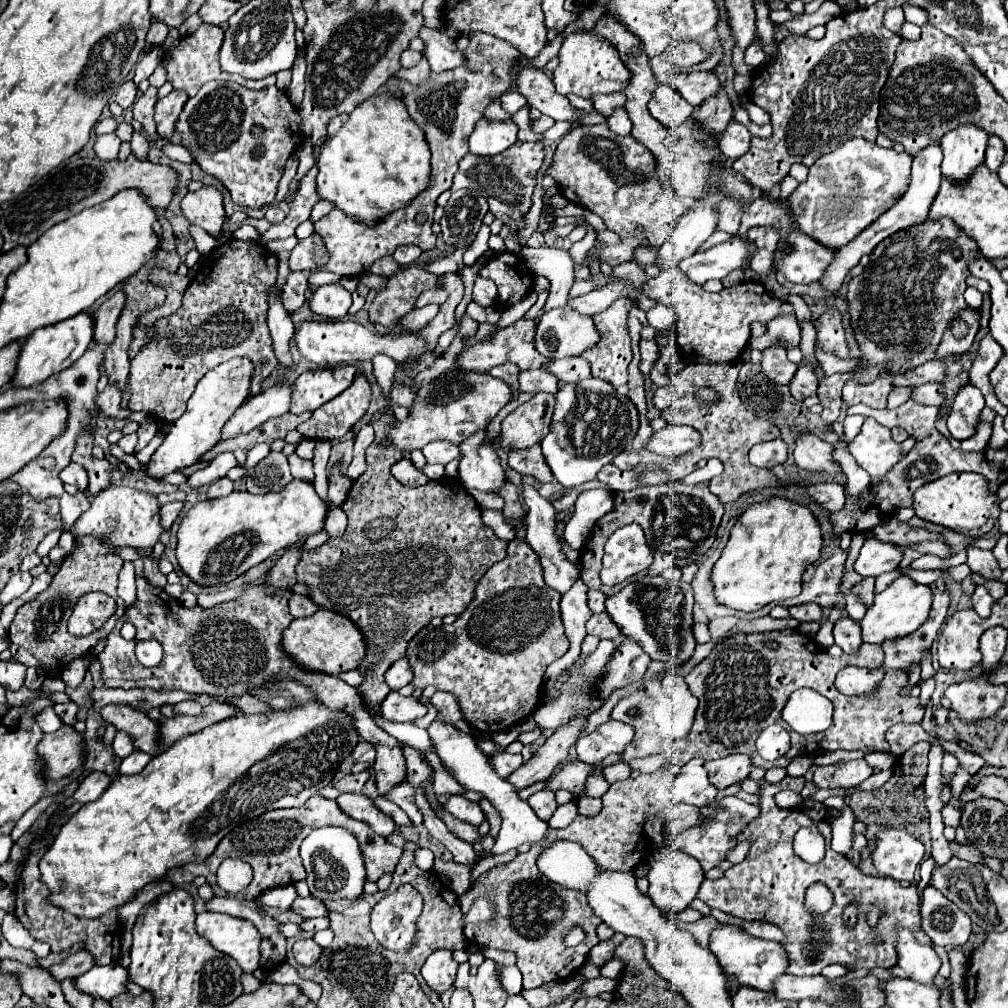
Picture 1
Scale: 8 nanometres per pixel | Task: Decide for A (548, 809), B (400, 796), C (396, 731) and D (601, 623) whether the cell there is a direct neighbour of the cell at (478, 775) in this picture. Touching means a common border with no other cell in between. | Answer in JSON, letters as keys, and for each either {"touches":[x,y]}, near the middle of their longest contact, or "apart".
{"A":{"touches":[535,812]},"B":"apart","C":{"touches":[430,739]},"D":"apart"}

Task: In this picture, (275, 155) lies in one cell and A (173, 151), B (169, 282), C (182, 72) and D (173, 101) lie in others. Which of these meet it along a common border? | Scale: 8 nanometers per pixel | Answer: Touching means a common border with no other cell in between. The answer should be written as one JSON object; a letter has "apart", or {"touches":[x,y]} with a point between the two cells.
{"A":{"touches":[188,150]},"B":"apart","C":{"touches":[227,80]},"D":{"touches":[179,112]}}

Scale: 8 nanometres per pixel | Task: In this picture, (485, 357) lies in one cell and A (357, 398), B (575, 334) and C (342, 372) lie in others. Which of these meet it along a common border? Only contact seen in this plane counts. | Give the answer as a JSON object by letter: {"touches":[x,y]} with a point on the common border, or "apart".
{"A":"apart","B":{"touches":[535,344]},"C":"apart"}

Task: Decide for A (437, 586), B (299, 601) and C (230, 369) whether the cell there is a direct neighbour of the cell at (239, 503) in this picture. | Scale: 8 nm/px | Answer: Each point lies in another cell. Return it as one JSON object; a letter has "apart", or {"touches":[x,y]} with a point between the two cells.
{"A":{"touches":[349,494]},"B":"apart","C":"apart"}

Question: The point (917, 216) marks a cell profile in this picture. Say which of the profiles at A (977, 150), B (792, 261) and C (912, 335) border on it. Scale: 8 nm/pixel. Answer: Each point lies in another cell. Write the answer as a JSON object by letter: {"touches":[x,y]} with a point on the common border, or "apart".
{"A":{"touches":[942,158]},"B":{"touches":[829,265]},"C":{"touches":[894,233]}}

